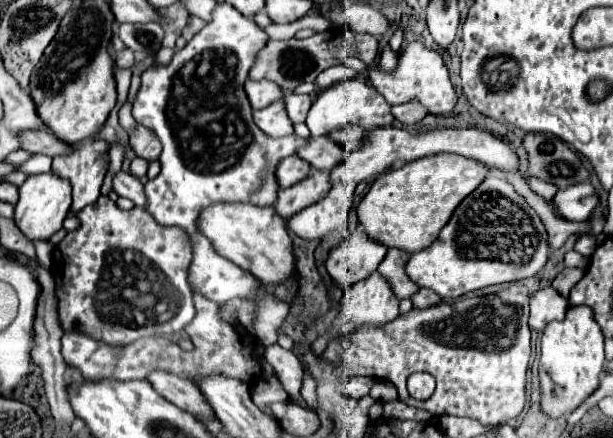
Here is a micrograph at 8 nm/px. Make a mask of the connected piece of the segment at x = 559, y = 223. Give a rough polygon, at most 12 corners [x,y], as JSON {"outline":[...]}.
{"outline":[[506,174],[514,188],[532,204],[546,224],[554,250],[572,234],[592,230],[590,222],[568,222],[554,216],[522,176]]}

